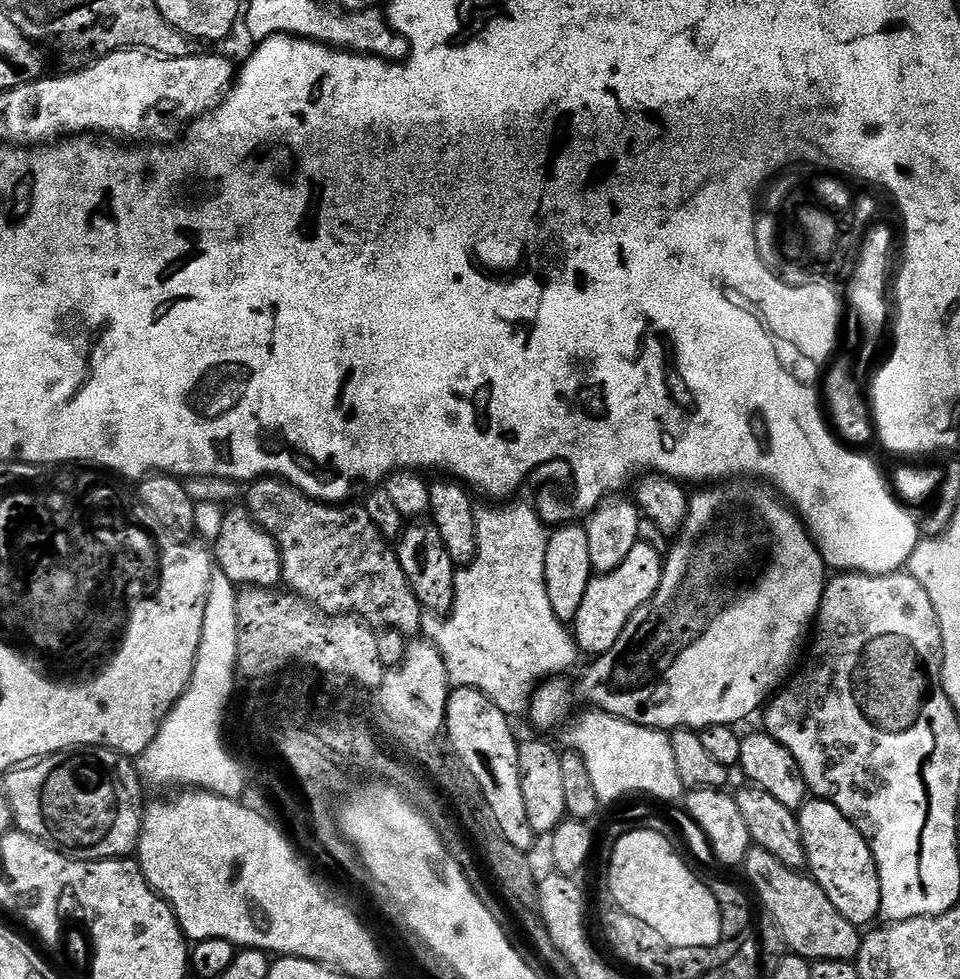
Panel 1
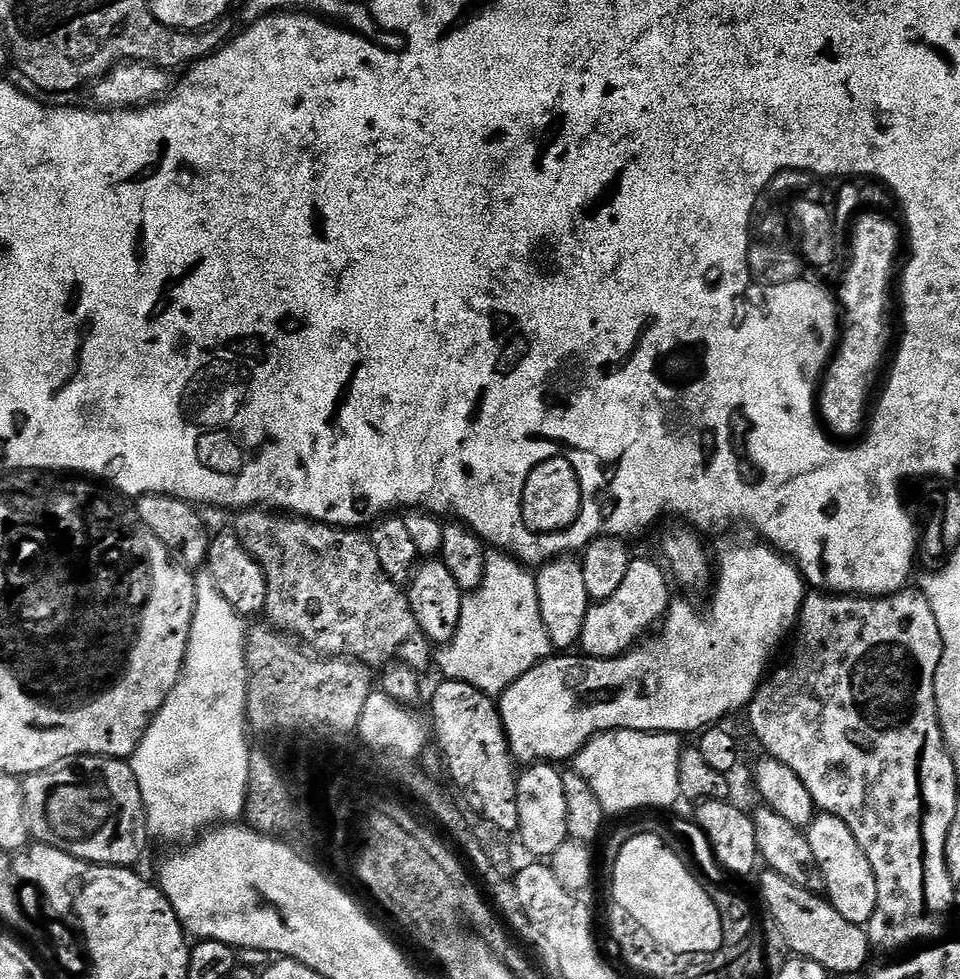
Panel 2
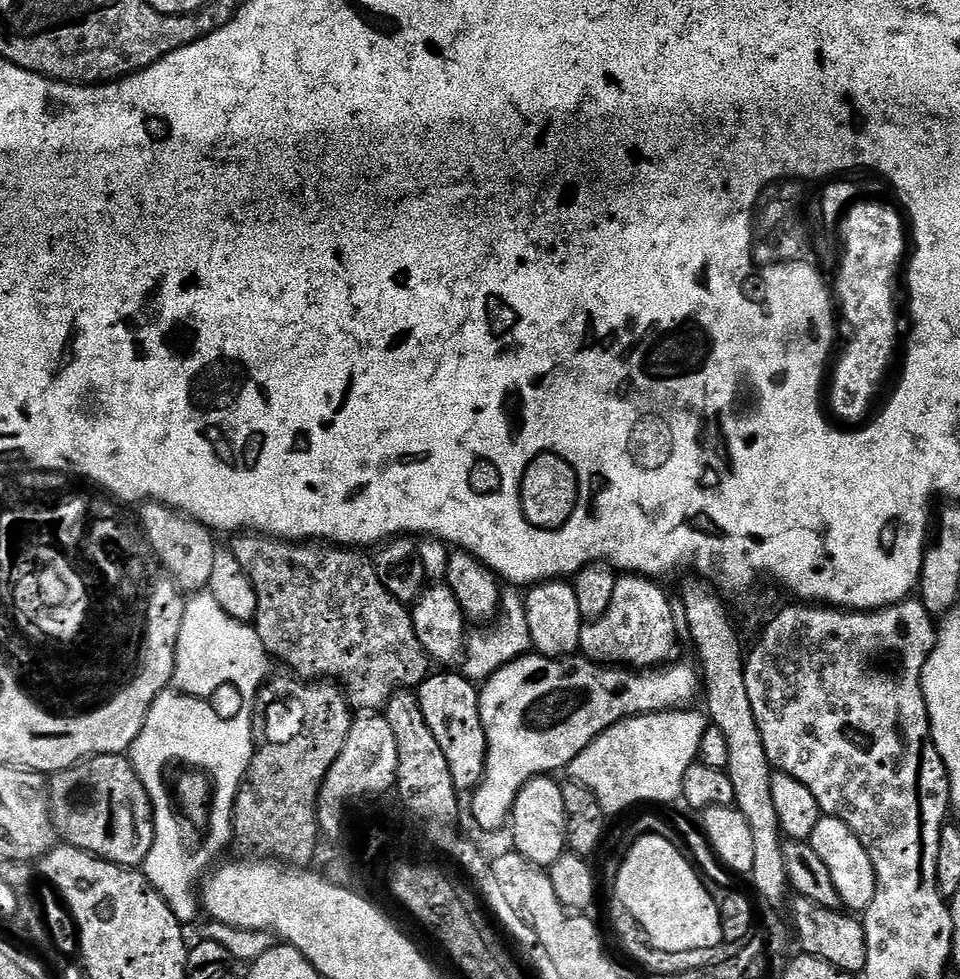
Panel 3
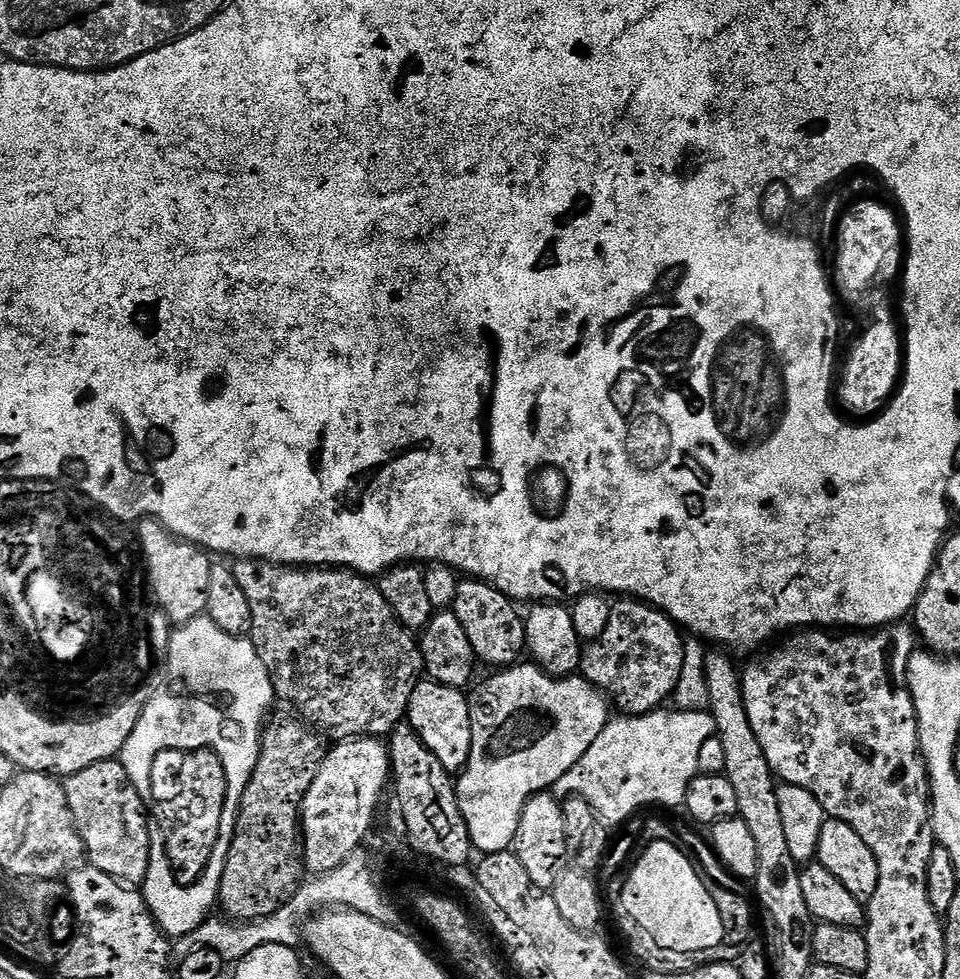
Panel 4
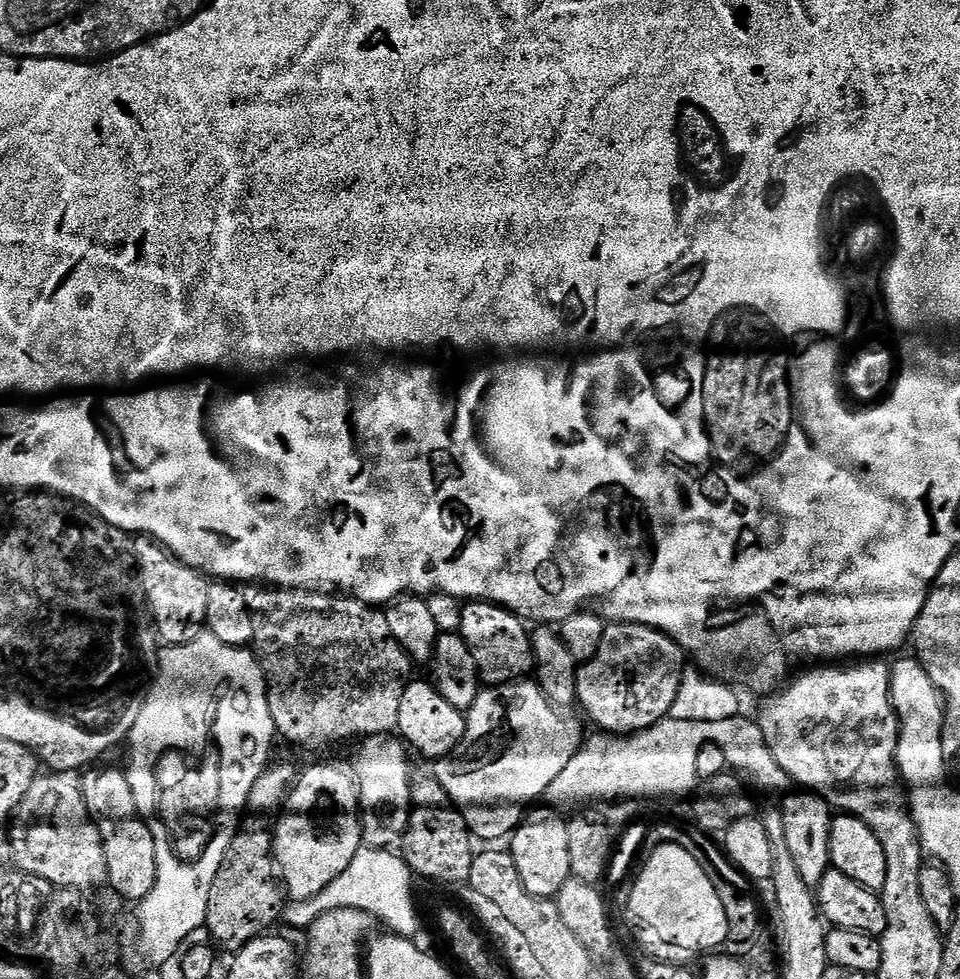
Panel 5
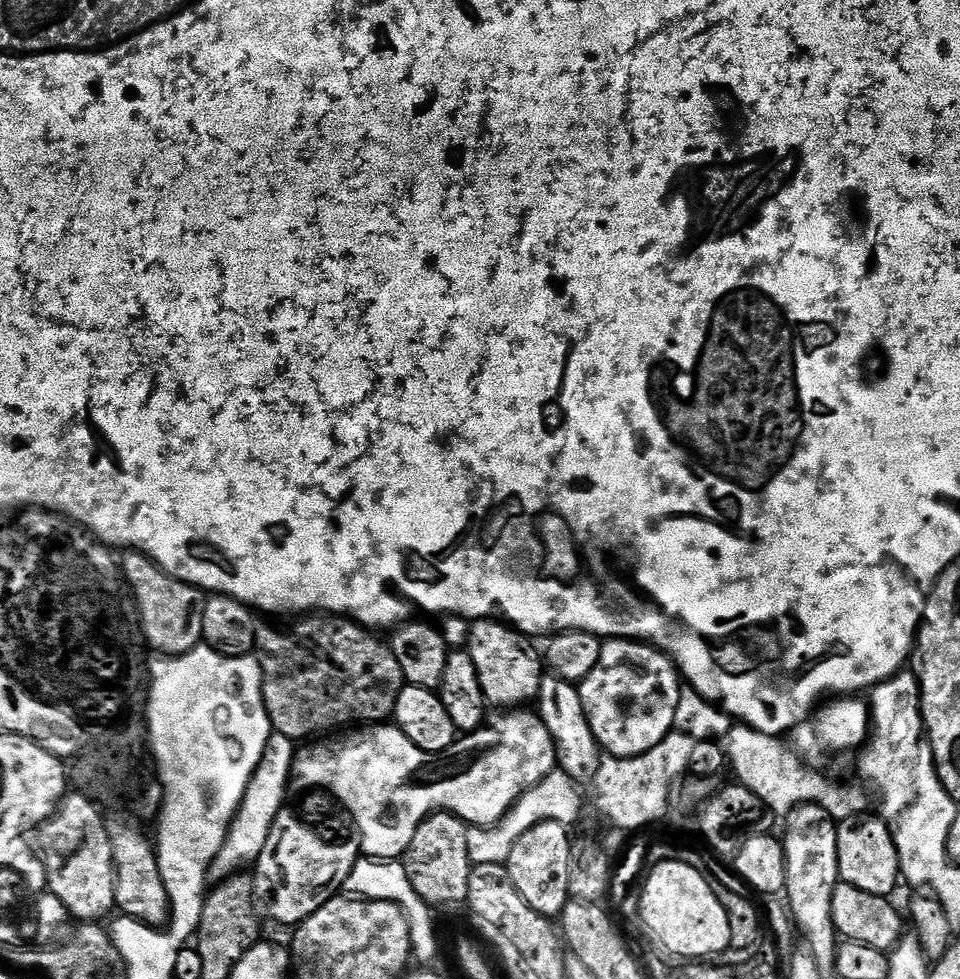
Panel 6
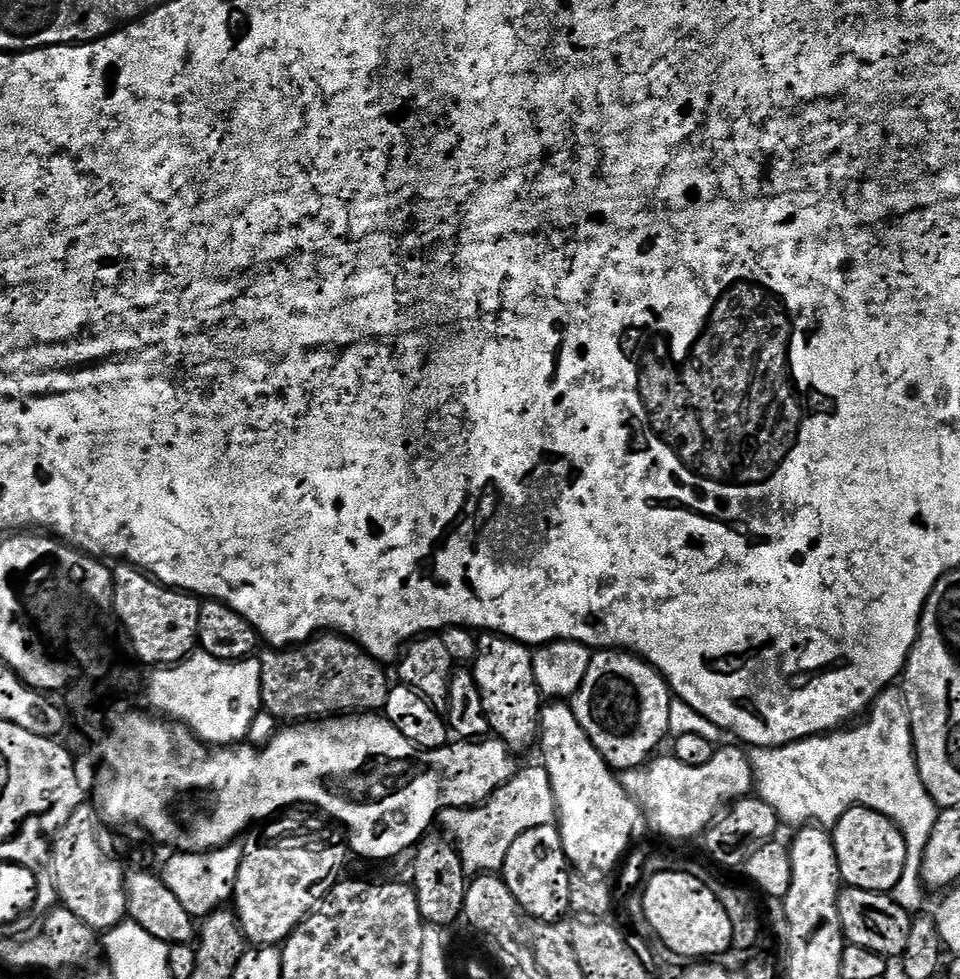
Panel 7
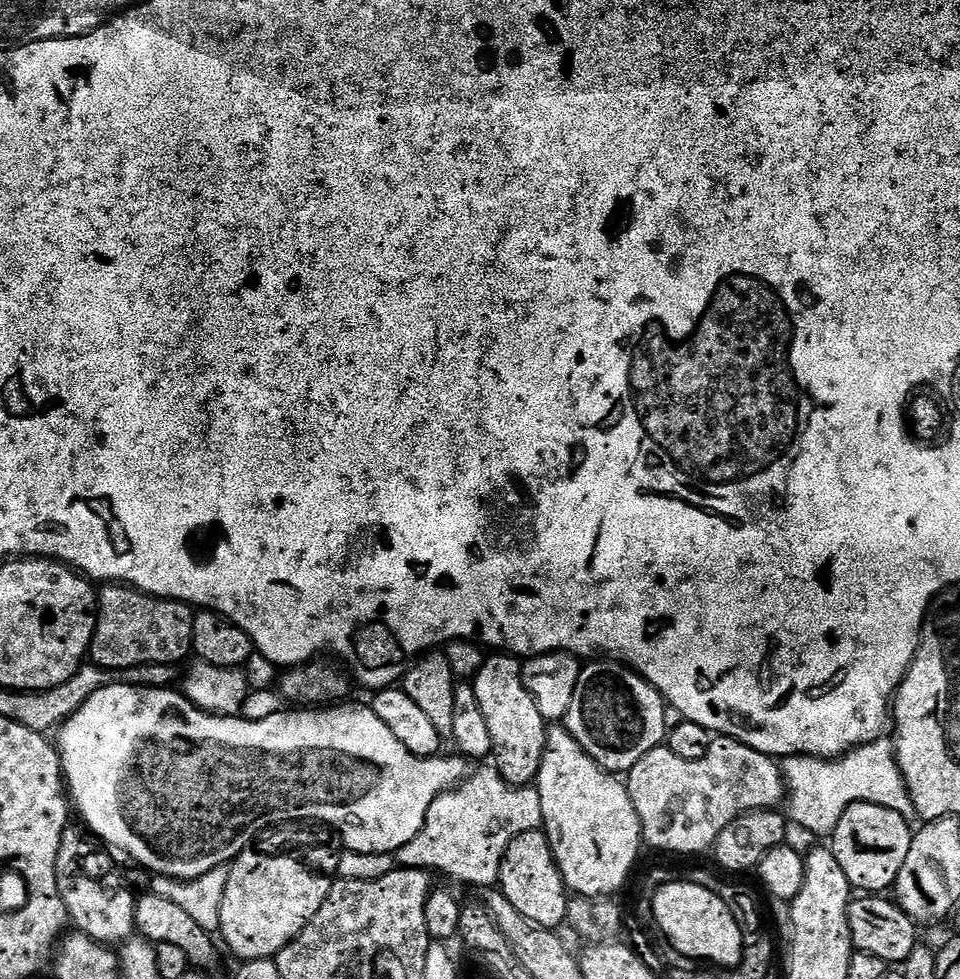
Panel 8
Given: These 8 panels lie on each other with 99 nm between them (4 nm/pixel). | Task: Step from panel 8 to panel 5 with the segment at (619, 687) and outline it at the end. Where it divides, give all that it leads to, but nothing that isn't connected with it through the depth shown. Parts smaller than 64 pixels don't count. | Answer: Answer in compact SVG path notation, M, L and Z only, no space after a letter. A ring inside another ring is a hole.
M609 623L602 634L602 646L594 658L583 661L576 674L576 700L584 707L583 715L597 724L597 729L608 734L631 734L654 726L669 715L678 694L686 667L686 653L664 632L645 624Z

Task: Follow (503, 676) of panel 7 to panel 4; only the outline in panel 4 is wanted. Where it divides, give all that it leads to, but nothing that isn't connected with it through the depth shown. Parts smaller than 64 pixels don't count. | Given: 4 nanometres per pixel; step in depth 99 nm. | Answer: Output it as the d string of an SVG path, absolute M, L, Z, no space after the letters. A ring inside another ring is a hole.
M461 579L451 611L458 614L458 622L462 622L466 638L470 638L470 646L474 646L474 654L481 665L493 664L493 669L503 670L515 665L525 655L525 617L515 607L519 608L512 597L502 594L488 581Z

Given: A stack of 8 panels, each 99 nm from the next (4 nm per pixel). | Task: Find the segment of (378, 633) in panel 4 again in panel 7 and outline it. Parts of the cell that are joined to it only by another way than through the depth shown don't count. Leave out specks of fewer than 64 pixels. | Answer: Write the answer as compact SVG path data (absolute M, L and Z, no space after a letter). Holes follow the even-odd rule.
M334 632L317 634L302 644L286 648L269 647L261 651L260 662L260 703L263 711L280 722L307 722L341 714L376 714L381 711L388 697L390 681L385 665L375 660L365 649Z

